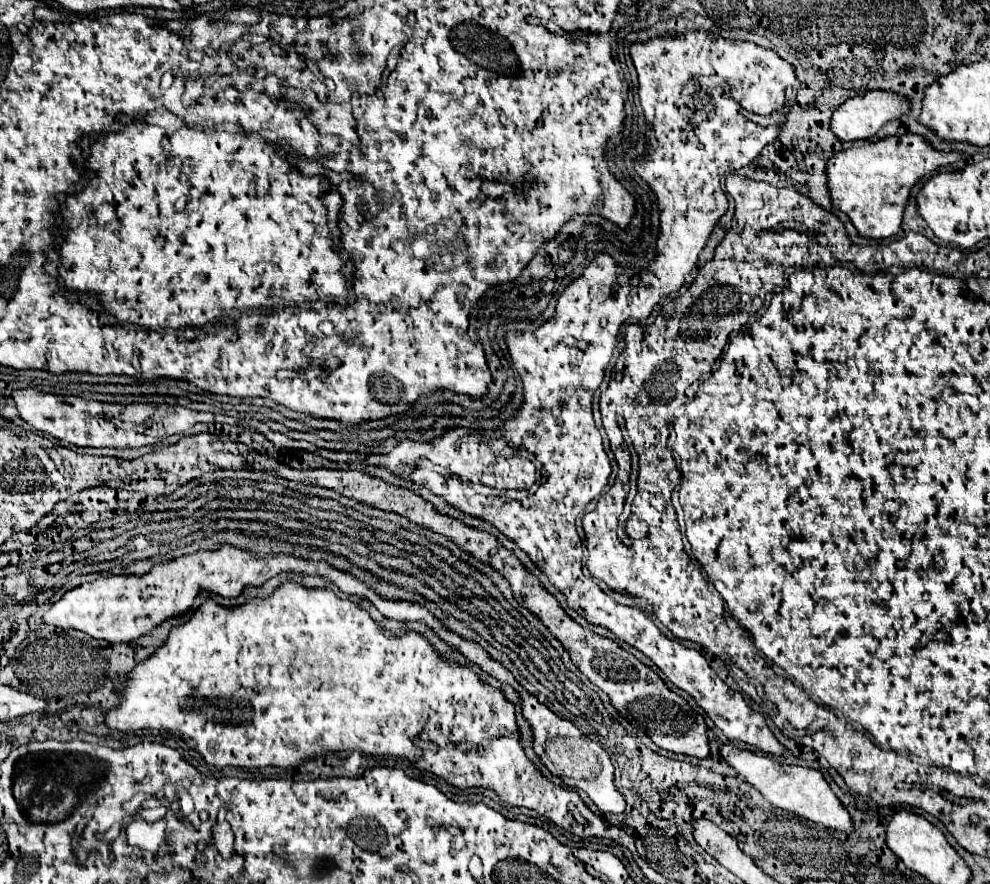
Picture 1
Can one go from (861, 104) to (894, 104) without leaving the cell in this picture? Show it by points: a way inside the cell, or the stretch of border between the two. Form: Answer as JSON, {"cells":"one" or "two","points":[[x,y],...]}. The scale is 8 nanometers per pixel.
{"cells":"one","points":[[877,104]]}

